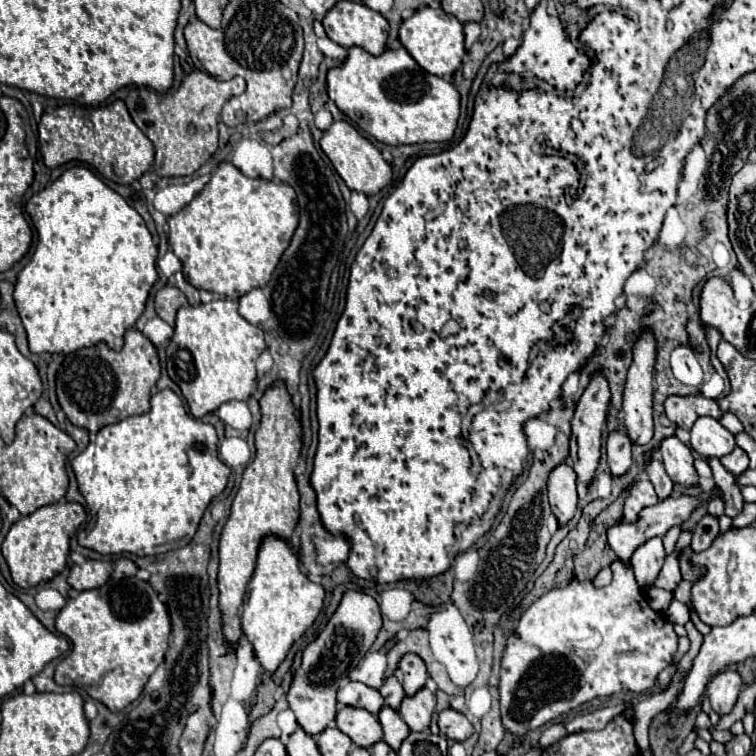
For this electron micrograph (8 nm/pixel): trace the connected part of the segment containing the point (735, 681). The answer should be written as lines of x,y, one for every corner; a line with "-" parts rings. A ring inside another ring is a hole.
728,669
728,671
722,671
718,673
710,683
708,683
708,689
706,689
706,695
712,703
712,709
722,717
722,715
728,715
728,711
732,711
736,699
738,699
738,693
740,693
740,687
742,687
742,679
736,671

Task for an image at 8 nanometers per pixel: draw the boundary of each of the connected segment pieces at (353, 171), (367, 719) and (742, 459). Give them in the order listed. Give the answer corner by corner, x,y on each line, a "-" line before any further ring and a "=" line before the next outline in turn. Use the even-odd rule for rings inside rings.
334,121
322,135
320,139
322,151
328,155
340,177
346,181
346,185
352,191
360,191
366,195
378,193
382,187
386,187
392,179
392,165
384,161
380,149
376,149
364,135
360,135
354,125
348,121
=
342,707
336,715
336,725
340,731
344,731
356,747
370,749
372,743
382,741
382,727
376,719
376,715
354,709
354,707
=
736,447
730,455
724,455
720,457
720,463
724,465
726,471
730,471
732,475
742,475
746,469
748,469
748,455

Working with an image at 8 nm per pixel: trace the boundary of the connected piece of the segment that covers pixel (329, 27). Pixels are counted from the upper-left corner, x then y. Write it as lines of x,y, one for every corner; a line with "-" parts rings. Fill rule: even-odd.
338,1
322,21
328,37
342,47
362,47
382,55
388,39
388,21
358,1

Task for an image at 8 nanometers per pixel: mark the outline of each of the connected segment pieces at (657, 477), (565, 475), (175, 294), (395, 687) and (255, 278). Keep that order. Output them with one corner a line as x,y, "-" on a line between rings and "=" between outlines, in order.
650,459
648,465
646,465
646,473
648,473
652,485
656,487
658,497
660,497
660,499
668,499
668,497
672,495
674,483
672,483
672,479
668,477
668,473
664,471
664,465
662,465
660,461
656,461
656,459
=
568,463
558,465
556,469
550,471
548,479
548,497
550,497
550,507
552,513
558,519
558,525
566,525
574,513
576,513
576,473
=
166,285
164,289
160,289
156,293
156,313
160,319
164,319
168,325
174,327
174,321
176,321
176,311
180,307
184,307
188,301
184,297
184,293
176,287
170,287
=
388,677
388,679
384,681
382,689
380,689
380,695
384,697
384,701
386,701
388,707
392,707
394,711
398,711
398,707
400,707
400,703
402,703
402,699
404,699
406,693
404,693
404,689
402,689
402,685
398,683
396,677
=
224,161
196,199
168,219
168,241
194,287
238,299
268,283
298,219
296,191
288,183
250,179

